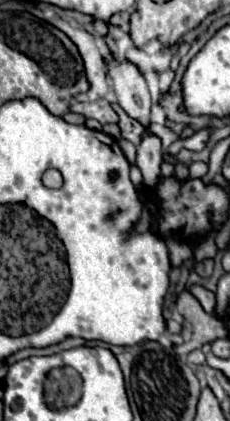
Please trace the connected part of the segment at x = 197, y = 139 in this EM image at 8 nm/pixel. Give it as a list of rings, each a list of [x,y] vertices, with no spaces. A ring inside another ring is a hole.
[[[205,126],[205,128],[197,130],[193,136],[183,138],[181,142],[183,142],[183,146],[185,146],[187,150],[191,150],[191,152],[201,152],[201,150],[207,146],[207,142],[209,142],[209,138],[211,138],[211,134],[213,134],[213,128]]]

